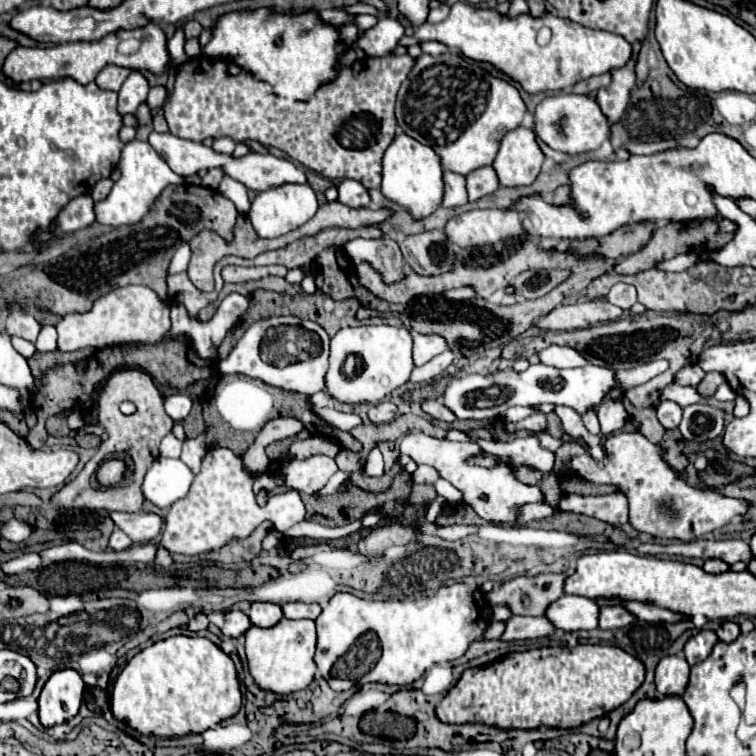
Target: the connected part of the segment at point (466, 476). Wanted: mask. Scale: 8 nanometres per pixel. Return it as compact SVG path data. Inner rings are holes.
M407 434L401 440L401 454L411 456L417 464L429 464L435 466L439 470L439 476L445 480L449 480L455 488L459 488L463 492L463 502L469 504L471 508L475 508L475 512L489 520L489 522L505 522L505 524L515 524L515 508L525 504L525 502L543 502L543 496L539 492L539 488L535 486L525 486L521 482L515 480L513 470L505 464L487 470L481 466L471 466L465 462L467 456L479 454L479 446L477 444L461 444L461 442L451 442L451 440L439 440L427 434ZM481 494L487 494L487 502L479 500Z

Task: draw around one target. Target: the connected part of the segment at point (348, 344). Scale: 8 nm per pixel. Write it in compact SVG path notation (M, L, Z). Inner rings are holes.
M349 326L341 328L331 338L331 356L329 370L325 374L325 386L329 396L341 404L367 404L381 402L395 388L409 380L413 370L411 360L411 334L407 328L395 326ZM349 356L357 356L359 364L353 368L353 374L343 372L343 364Z

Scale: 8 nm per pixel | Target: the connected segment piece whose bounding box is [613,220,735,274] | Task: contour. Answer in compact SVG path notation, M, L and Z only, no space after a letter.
M703 220L703 224L699 224L699 228L687 228L687 232L679 232L679 224L665 224L665 226L659 226L651 238L651 242L637 254L633 256L627 256L625 260L621 260L619 264L613 266L613 270L617 274L637 274L637 272L645 272L647 268L653 268L655 262L659 260L669 260L669 258L675 258L679 254L685 254L685 252L695 252L695 254L711 254L719 248L723 248L723 244L731 242L735 238L735 232L727 232L727 234L721 234L719 228L715 228L715 220Z

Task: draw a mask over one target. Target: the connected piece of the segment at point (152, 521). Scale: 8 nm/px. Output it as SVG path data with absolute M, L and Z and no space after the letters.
M111 512L109 516L115 522L115 526L119 526L137 544L151 542L161 532L161 526L163 526L157 514L147 514L147 512L139 512L139 514Z

